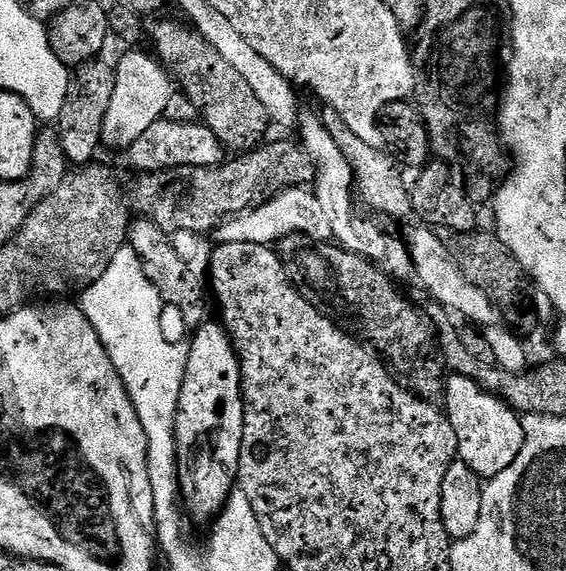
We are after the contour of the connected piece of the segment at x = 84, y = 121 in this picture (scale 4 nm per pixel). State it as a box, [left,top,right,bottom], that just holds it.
[56,59,117,167]

